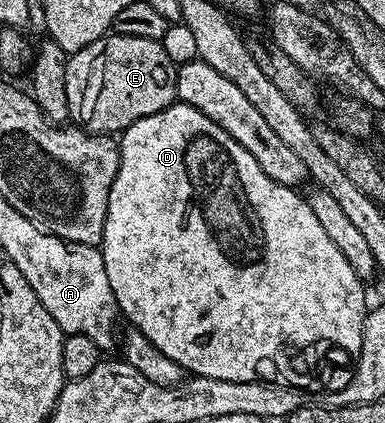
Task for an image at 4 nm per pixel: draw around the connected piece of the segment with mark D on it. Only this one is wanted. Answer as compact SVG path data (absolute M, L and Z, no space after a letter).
M177 101L164 111L159 111L150 117L142 117L138 121L134 121L134 125L130 125L119 136L118 150L120 153L120 164L118 165L118 171L112 182L110 197L108 198L102 250L104 252L104 264L106 265L106 277L110 277L110 289L112 290L112 296L116 299L119 314L123 318L125 315L130 321L128 323L133 328L140 330L155 345L157 350L165 354L166 357L170 357L170 361L176 362L185 372L191 373L193 376L201 375L207 379L234 381L235 383L255 383L257 381L280 383L283 380L285 384L307 389L309 392L318 390L323 392L341 391L352 379L354 364L362 349L362 333L364 332L364 316L366 314L366 306L364 307L365 284L356 276L354 269L350 269L350 261L346 261L342 249L338 249L338 245L334 245L334 241L330 241L330 237L326 234L326 229L322 229L322 221L318 221L318 217L314 217L314 212L310 210L307 198L303 194L299 195L299 190L283 187L281 183L276 183L272 180L258 165L258 161L254 161L254 157L250 157L250 153L246 149L242 149L242 145L238 145L238 141L234 141L234 137L226 134L224 128L217 125L214 121L210 121L210 117L206 117L197 107L189 107L187 103Z

